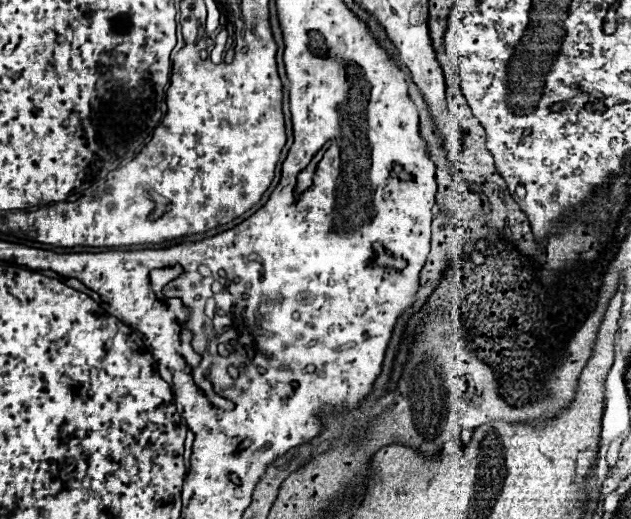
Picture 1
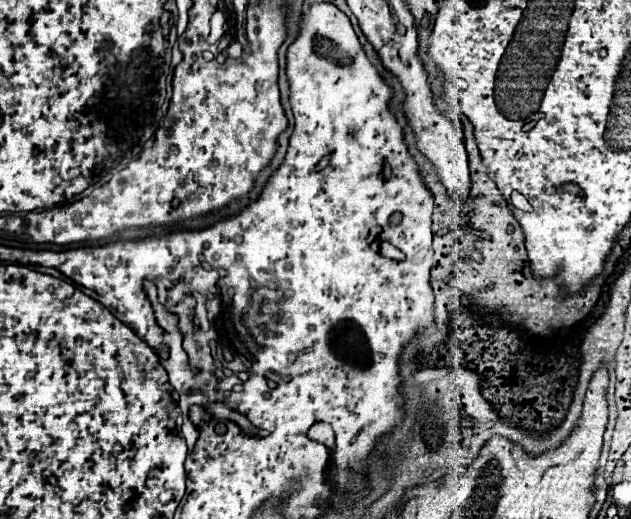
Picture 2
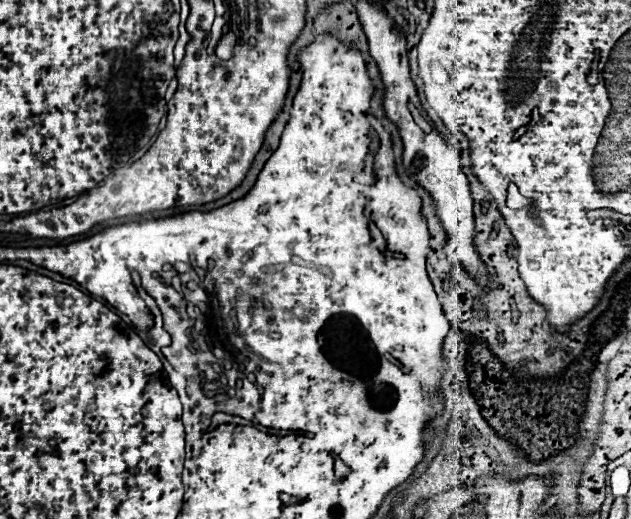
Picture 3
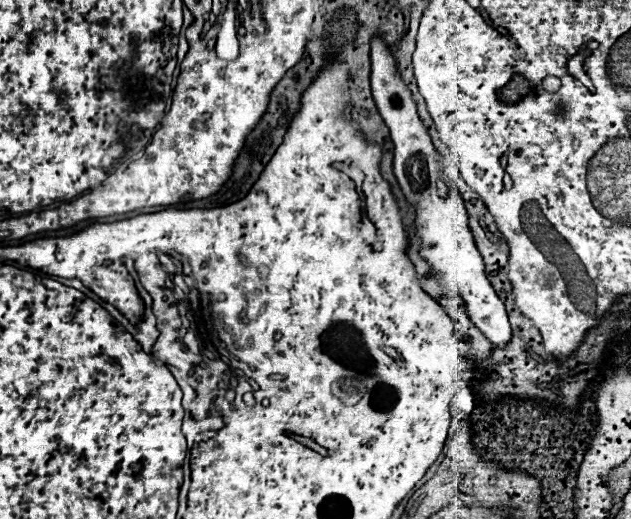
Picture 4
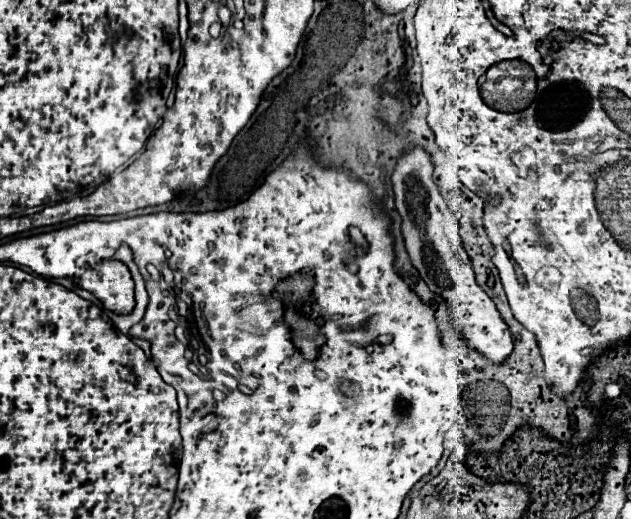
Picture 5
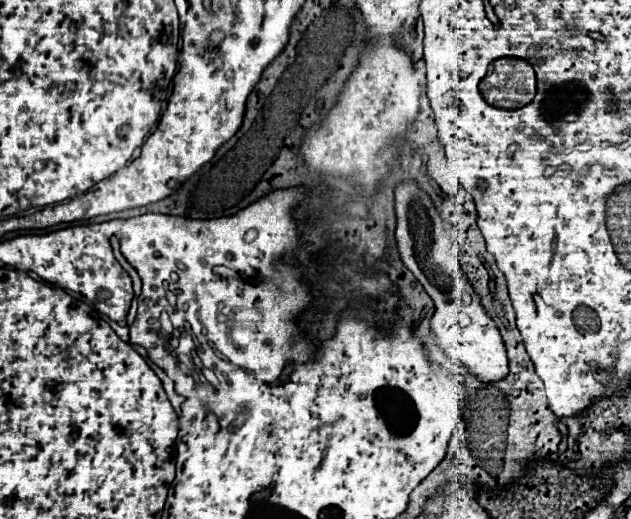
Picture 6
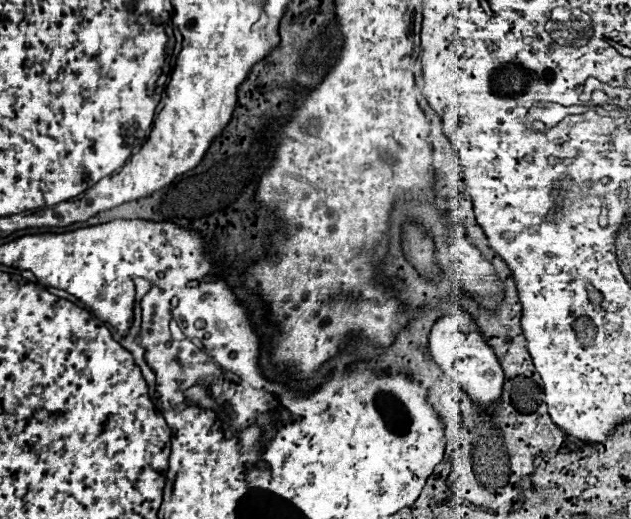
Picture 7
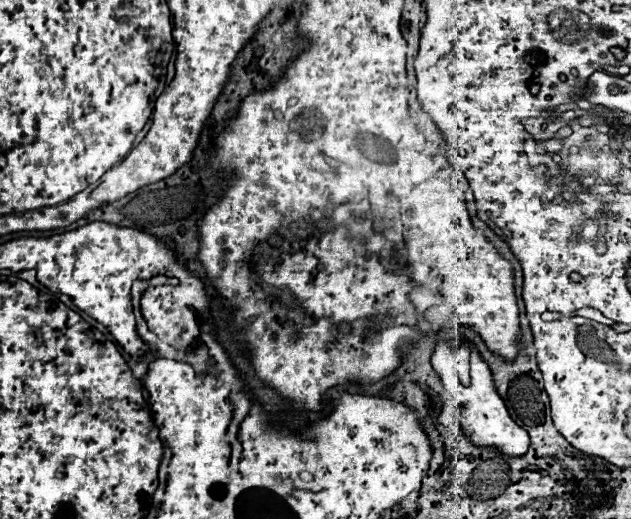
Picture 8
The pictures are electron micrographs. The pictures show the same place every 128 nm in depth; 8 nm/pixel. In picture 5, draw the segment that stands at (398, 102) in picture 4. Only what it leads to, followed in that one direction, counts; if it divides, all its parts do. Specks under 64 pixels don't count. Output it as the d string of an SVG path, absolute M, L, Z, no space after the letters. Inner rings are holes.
M414 146L396 162L392 184L396 194L396 208L402 216L402 236L406 250L410 254L412 266L420 272L428 288L450 304L450 318L462 330L466 344L484 354L494 364L500 364L514 348L510 330L496 310L494 300L490 300L490 296L486 296L486 292L478 286L472 262L462 246L458 216L442 198L432 174L434 166L430 162L430 154L426 154L422 146Z

